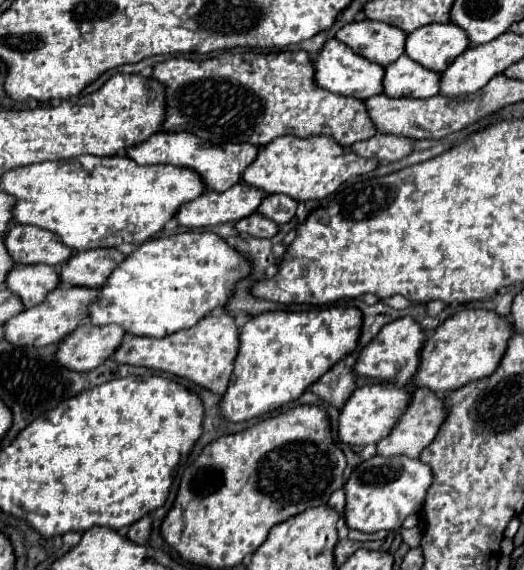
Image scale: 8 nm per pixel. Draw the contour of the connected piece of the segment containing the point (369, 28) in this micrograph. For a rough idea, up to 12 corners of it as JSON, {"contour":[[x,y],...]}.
{"contour":[[369,19],[335,39],[383,67],[405,53],[401,29]]}

